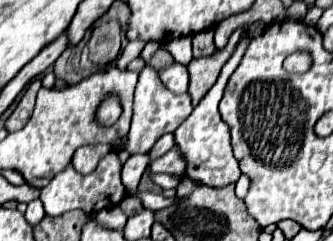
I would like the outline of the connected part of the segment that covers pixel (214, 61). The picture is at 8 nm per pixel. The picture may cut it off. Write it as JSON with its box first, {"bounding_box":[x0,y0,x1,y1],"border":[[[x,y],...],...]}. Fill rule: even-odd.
{"bounding_box":[187,27,243,106],"border":[[[243,27],[235,30],[229,38],[227,46],[218,51],[217,54],[213,54],[209,58],[191,60],[187,64],[187,70],[189,70],[189,94],[191,94],[191,100],[193,100],[193,106],[197,106],[199,100],[207,94],[207,90],[215,84],[221,68],[231,58],[243,32]]]}

